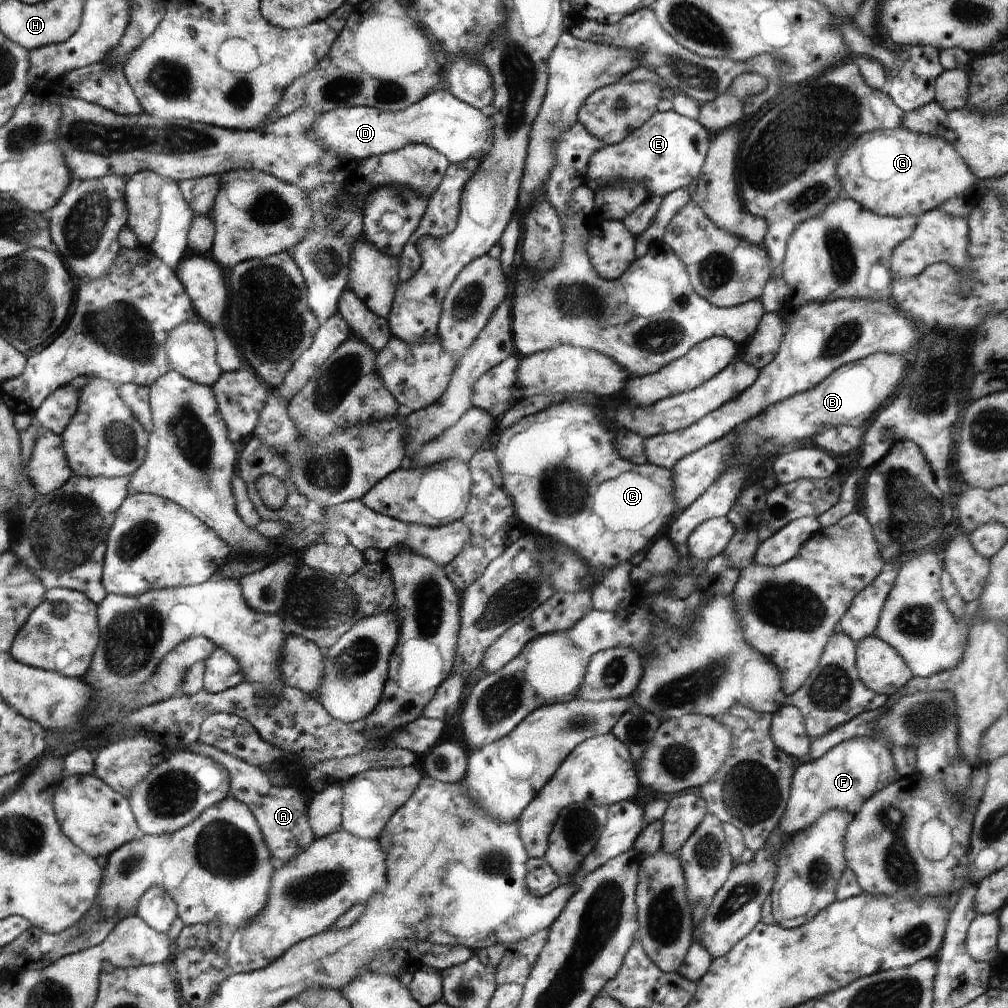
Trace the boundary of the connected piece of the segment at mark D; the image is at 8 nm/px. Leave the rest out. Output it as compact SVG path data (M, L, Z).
M441 87L422 101L401 111L379 111L372 107L340 107L319 118L316 136L339 153L350 155L359 162L368 157L399 151L403 146L425 144L447 155L451 163L464 162L476 153L486 154L494 142L494 122L477 109Z

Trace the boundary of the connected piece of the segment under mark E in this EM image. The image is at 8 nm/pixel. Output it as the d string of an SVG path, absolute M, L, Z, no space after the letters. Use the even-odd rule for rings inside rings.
M673 110L656 112L622 142L606 144L590 157L586 185L596 192L615 185L616 181L636 181L647 188L650 196L663 197L686 188L700 174L704 156L710 152L708 148L711 148L710 134L703 123L688 120Z

